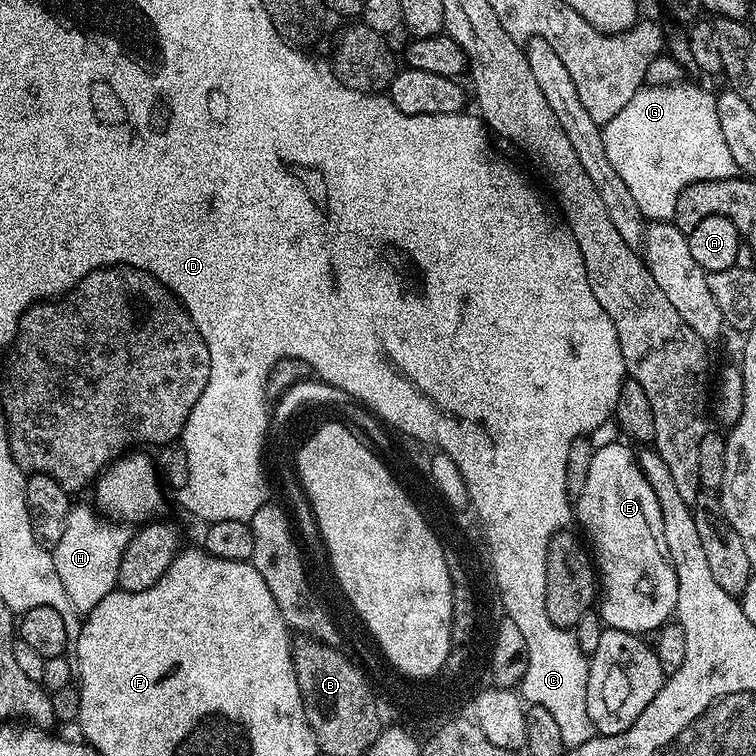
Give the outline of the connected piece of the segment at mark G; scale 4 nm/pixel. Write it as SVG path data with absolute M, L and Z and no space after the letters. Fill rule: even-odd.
M681 82L679 84L653 84L651 86L641 86L637 92L630 98L630 102L626 102L626 106L622 106L622 110L618 110L618 114L614 114L614 118L610 118L608 124L603 125L604 145L606 146L606 158L610 158L610 166L614 166L614 170L618 170L622 182L626 182L630 194L634 194L634 202L638 202L638 206L642 210L645 218L652 222L668 222L675 217L676 206L678 204L678 194L682 194L682 190L686 190L686 186L690 186L699 180L725 180L731 176L737 175L738 169L734 162L734 154L730 154L730 146L726 146L726 138L722 138L722 126L718 126L718 110L716 109L716 96L708 93L706 89L699 88L696 82Z

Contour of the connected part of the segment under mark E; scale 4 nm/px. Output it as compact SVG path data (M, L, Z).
M624 444L599 445L593 451L586 486L574 500L574 520L584 527L594 557L601 621L614 630L652 634L673 619L678 578L670 562L658 498L646 482L634 452L632 456L629 445Z

